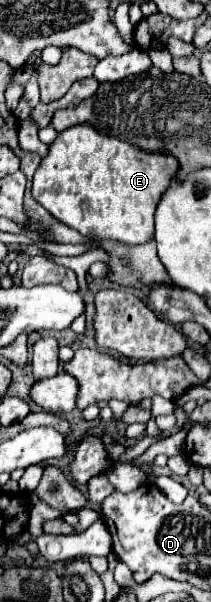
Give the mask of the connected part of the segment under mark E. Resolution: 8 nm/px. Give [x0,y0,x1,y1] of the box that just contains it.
[33,123,177,245]

